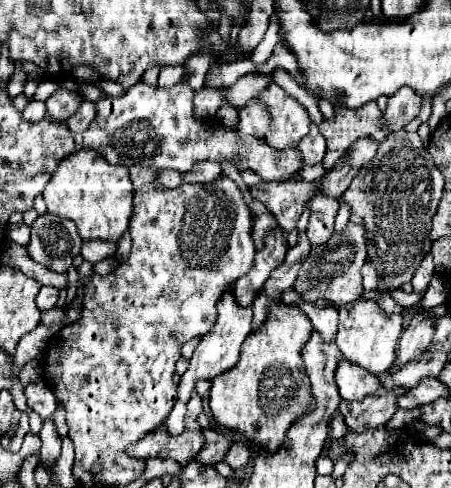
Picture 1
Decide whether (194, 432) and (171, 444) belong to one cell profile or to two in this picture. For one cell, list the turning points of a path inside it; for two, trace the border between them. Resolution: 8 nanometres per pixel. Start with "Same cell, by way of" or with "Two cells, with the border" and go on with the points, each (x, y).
Same cell, by way of (183, 439)

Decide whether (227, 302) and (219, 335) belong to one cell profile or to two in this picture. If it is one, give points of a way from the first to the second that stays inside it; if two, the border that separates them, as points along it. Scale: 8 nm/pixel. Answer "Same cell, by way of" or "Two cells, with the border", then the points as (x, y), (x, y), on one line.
Same cell, by way of (229, 319)

